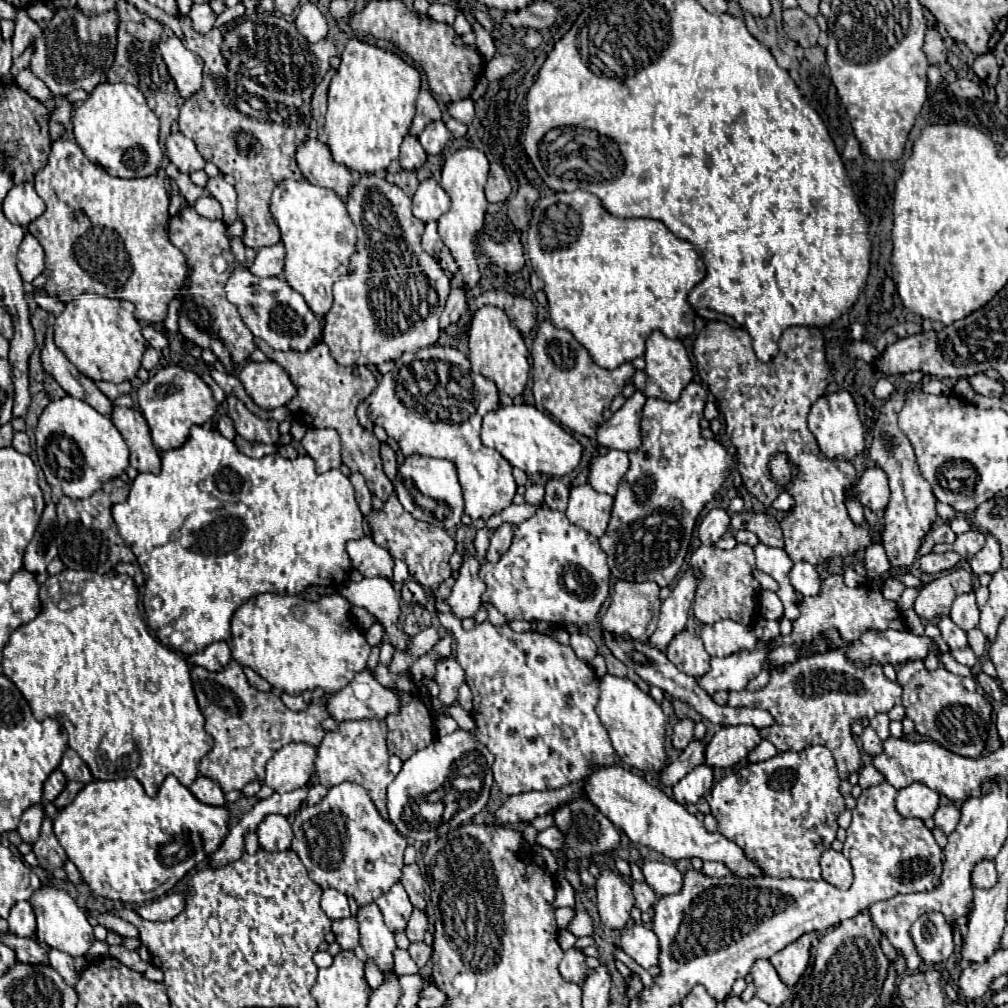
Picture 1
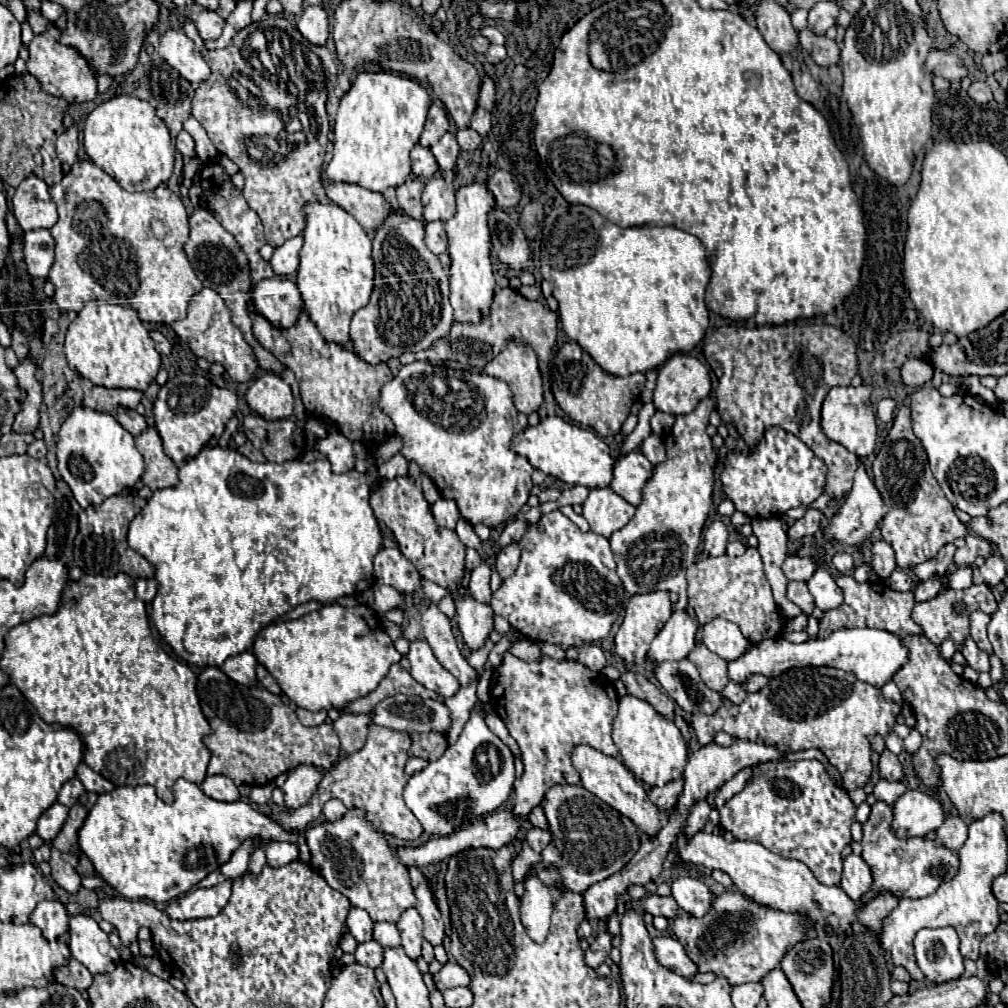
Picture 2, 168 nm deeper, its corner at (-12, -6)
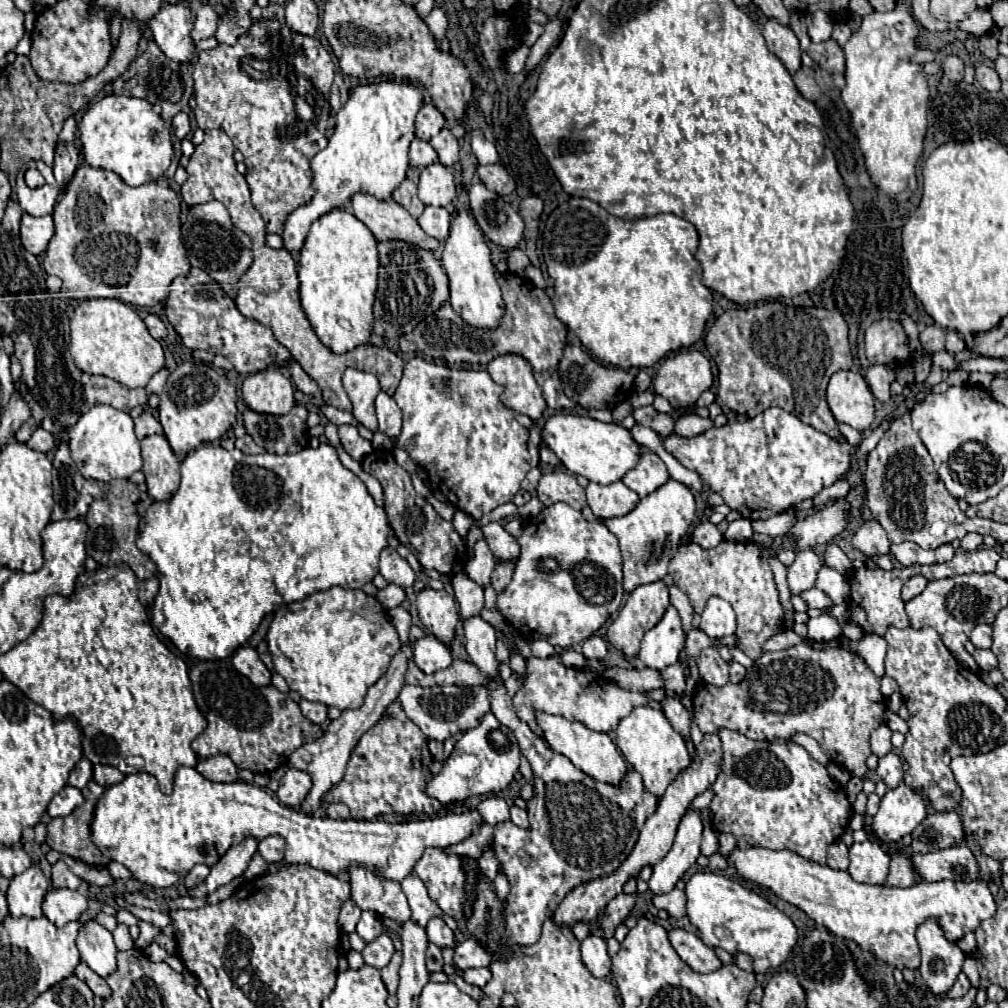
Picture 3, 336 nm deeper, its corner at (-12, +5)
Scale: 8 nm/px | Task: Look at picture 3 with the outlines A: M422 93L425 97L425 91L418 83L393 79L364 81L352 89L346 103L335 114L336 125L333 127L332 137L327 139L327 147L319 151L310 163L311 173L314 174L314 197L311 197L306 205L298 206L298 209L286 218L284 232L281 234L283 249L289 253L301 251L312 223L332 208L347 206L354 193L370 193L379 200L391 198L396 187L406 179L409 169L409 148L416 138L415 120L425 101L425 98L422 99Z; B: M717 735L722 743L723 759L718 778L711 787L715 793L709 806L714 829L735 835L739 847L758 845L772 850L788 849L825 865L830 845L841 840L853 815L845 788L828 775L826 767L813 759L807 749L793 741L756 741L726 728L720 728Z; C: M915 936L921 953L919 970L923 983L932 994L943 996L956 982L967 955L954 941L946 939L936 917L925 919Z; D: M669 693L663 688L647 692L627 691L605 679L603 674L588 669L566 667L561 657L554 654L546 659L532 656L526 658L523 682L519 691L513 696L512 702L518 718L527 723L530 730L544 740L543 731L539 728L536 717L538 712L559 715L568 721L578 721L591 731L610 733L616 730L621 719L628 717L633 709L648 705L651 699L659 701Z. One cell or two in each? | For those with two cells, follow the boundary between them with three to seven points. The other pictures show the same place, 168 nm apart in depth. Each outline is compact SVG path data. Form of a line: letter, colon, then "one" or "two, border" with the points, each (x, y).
A: one
B: one
C: one
D: one

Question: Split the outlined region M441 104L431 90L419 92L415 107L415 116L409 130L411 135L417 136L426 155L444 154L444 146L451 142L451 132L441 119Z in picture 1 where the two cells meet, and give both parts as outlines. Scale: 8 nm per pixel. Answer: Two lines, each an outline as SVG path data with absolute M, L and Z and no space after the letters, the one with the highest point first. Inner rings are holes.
M421 89L415 107L415 116L409 133L418 137L424 130L424 127L426 127L426 124L441 120L440 108L441 104L435 99L435 96L432 95L431 90Z
M442 119L426 124L417 138L422 149L426 151L426 155L444 154L445 151L442 148L446 146L448 140L450 142L452 140L451 132L449 132L446 124L442 122Z

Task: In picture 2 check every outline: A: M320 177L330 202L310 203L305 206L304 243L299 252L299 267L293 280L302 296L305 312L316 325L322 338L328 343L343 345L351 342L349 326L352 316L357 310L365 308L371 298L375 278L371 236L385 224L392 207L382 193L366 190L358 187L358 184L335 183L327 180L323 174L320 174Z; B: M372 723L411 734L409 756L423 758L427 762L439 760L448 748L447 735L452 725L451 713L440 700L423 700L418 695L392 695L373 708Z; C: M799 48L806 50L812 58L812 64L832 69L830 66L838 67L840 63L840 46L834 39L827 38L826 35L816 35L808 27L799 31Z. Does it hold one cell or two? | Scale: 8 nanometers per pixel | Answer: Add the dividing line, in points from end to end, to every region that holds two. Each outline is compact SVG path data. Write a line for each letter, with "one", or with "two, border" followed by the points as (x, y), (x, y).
A: two, border (330, 202), (336, 203), (345, 209), (370, 236)
B: two, border (411, 735), (427, 731), (437, 731), (446, 735)
C: one

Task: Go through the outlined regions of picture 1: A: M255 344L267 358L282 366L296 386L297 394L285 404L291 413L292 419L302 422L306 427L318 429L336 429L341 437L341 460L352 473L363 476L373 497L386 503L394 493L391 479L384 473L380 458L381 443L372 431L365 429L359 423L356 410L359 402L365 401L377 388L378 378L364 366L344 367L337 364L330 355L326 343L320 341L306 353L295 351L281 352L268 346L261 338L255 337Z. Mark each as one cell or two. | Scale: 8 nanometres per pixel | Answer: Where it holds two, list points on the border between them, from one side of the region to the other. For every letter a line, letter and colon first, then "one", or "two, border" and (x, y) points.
A: one

